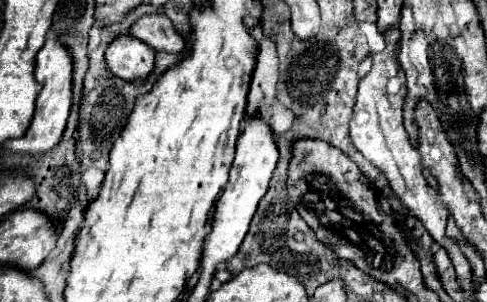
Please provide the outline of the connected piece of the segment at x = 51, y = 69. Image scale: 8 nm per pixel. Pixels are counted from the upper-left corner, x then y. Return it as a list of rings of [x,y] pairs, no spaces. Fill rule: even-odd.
[[[47,39],[43,49],[37,53],[35,77],[43,85],[43,89],[41,89],[41,93],[37,97],[37,107],[35,107],[31,127],[27,129],[27,133],[21,139],[7,141],[3,145],[3,149],[21,151],[21,153],[45,153],[53,145],[57,145],[61,135],[63,135],[63,129],[67,125],[67,117],[69,117],[69,111],[71,111],[71,103],[73,103],[73,95],[71,95],[73,59],[71,59],[67,47],[59,39]]]

